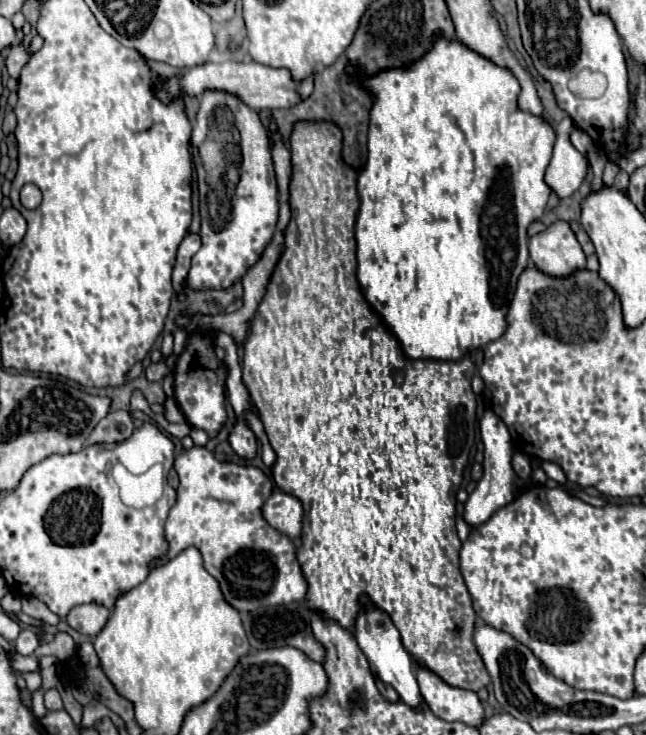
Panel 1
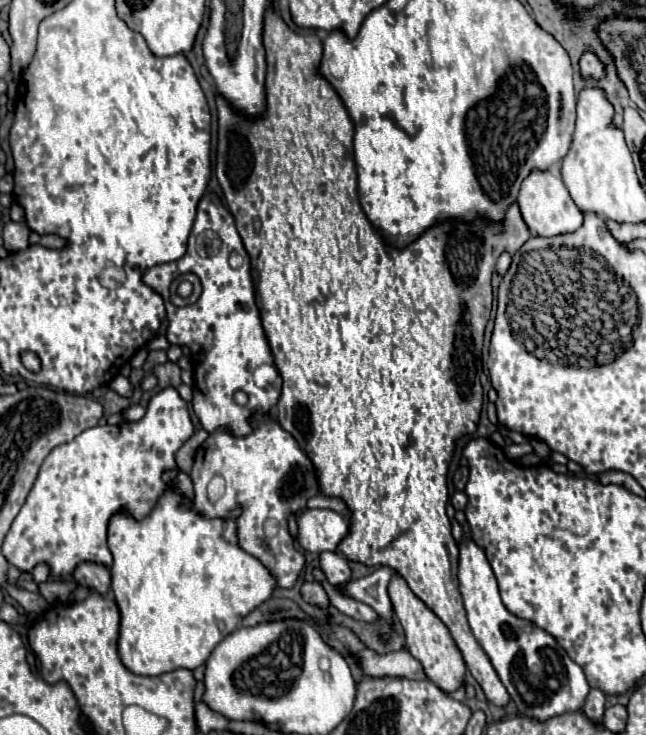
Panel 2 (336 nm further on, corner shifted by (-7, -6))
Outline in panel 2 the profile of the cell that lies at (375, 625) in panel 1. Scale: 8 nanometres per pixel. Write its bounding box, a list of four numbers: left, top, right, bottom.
[320,553,350,585]

